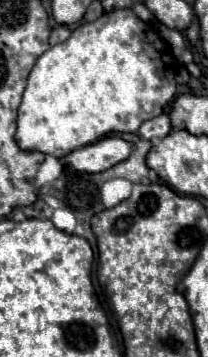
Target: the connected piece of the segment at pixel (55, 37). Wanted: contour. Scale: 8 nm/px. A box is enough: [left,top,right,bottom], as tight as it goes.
[50,25,70,45]

